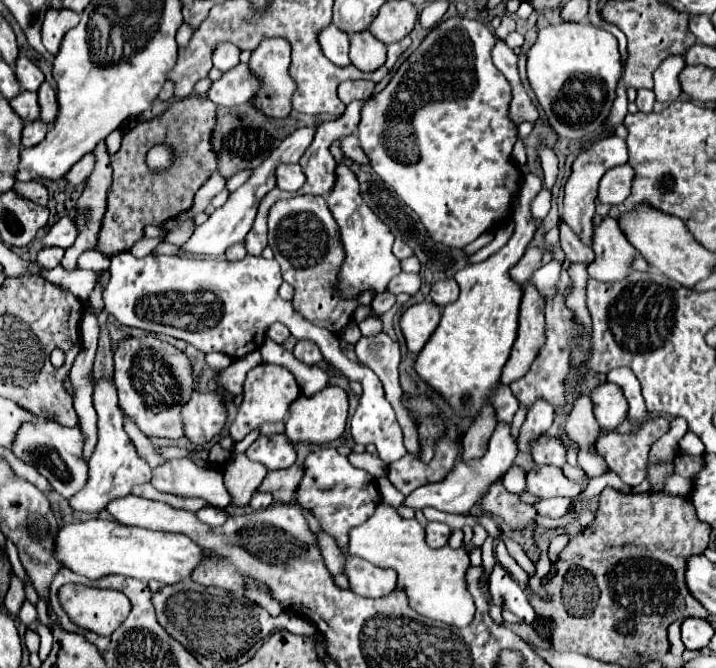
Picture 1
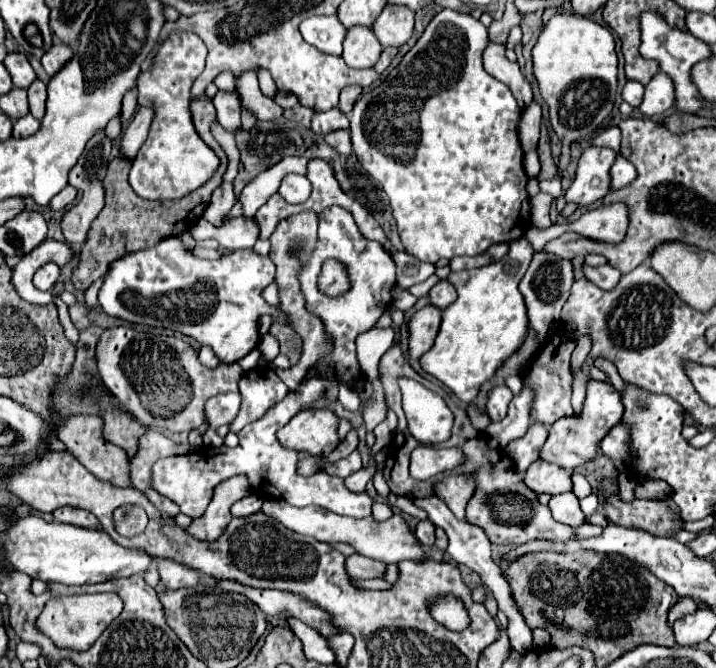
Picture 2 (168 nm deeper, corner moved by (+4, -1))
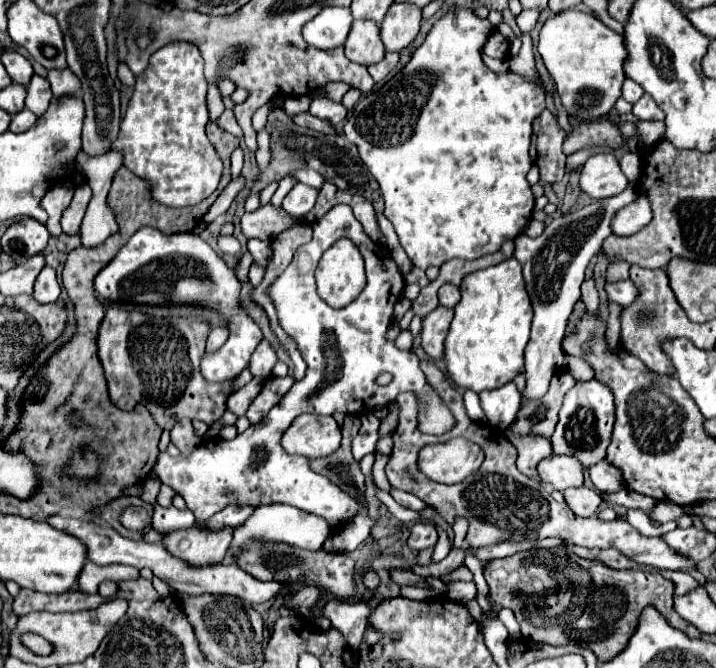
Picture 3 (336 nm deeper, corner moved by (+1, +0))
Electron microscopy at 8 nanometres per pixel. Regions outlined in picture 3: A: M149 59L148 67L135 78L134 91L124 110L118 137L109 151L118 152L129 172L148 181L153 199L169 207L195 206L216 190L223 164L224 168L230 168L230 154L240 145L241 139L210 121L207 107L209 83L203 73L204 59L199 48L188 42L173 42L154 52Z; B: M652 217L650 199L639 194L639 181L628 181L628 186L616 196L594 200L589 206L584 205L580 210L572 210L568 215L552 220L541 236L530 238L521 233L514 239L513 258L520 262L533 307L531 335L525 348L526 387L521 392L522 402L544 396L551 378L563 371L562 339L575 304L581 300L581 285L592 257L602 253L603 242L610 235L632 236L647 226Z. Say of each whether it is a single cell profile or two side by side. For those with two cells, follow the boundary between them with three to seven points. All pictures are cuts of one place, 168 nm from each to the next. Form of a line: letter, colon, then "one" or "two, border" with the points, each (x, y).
A: two, border (209, 120), (204, 127), (205, 135), (222, 164)
B: two, border (639, 195), (613, 217), (610, 225), (613, 234)

